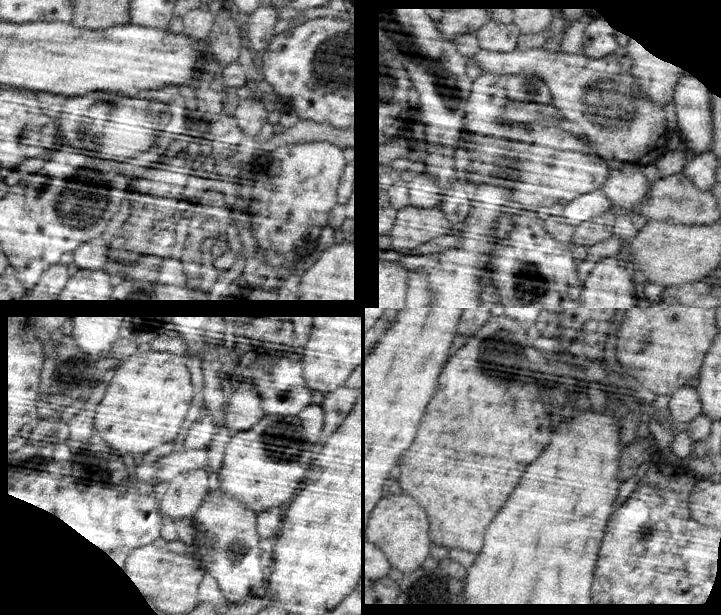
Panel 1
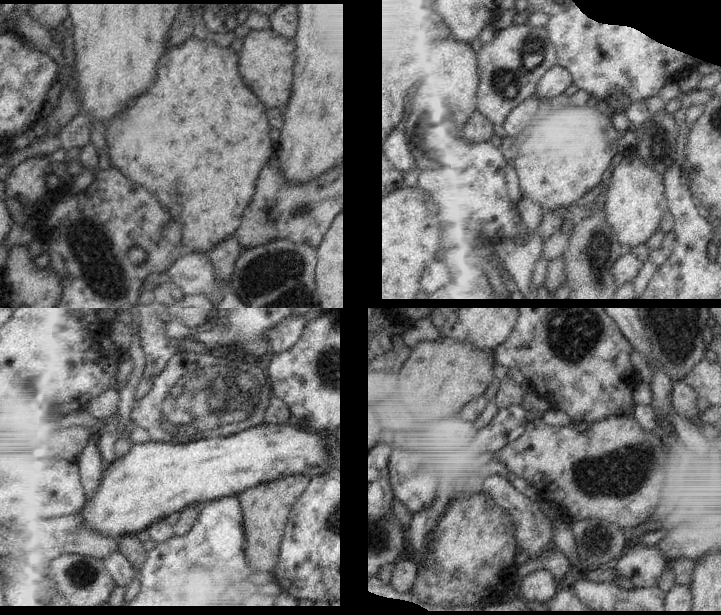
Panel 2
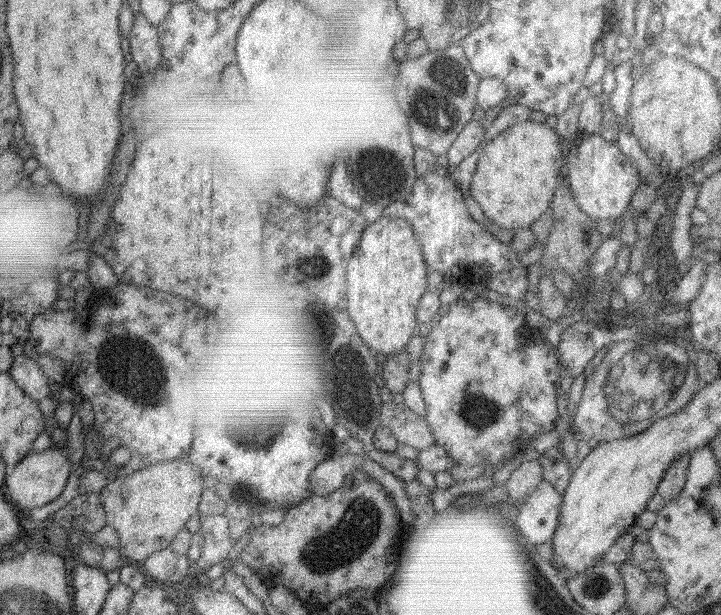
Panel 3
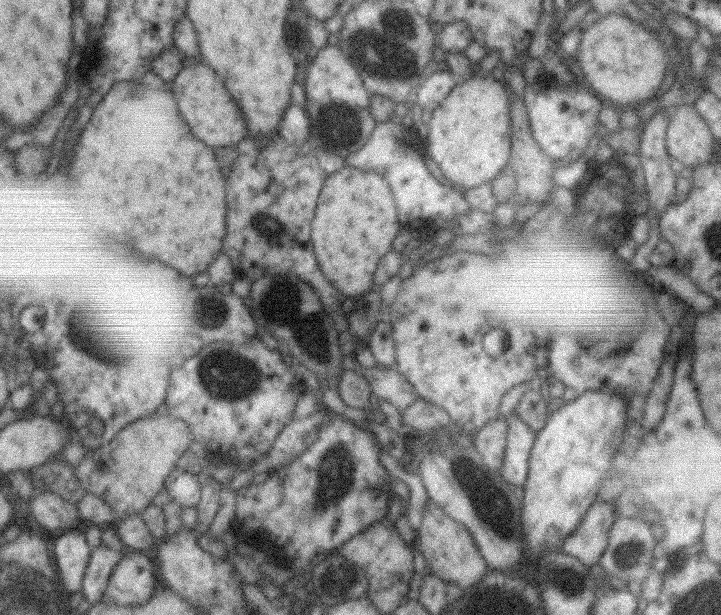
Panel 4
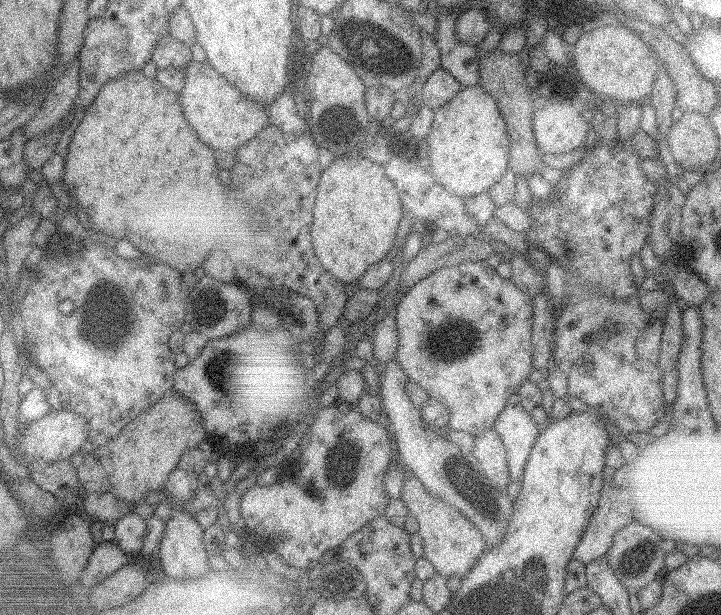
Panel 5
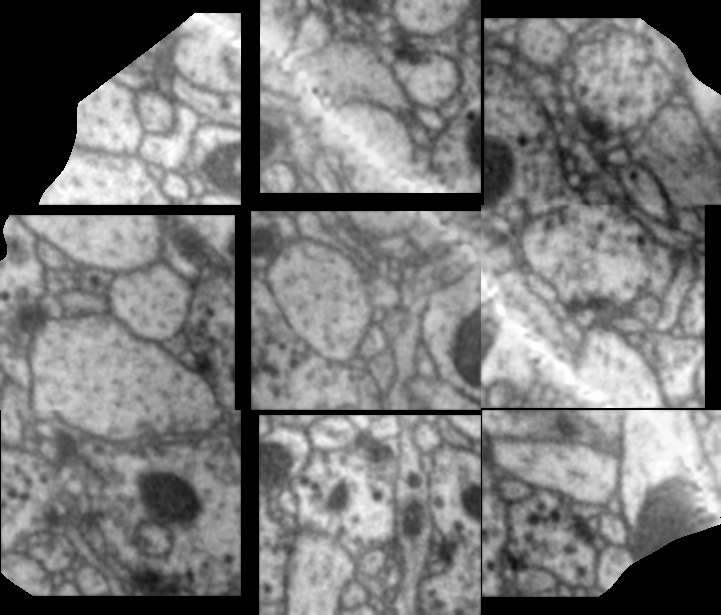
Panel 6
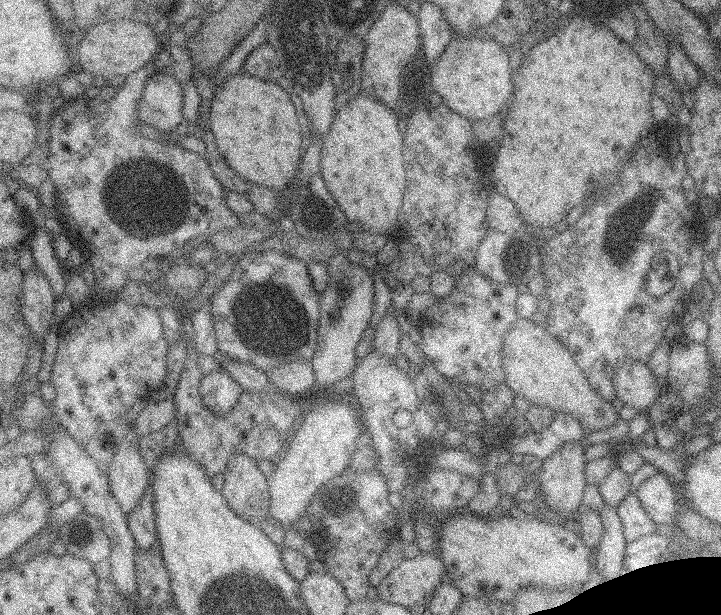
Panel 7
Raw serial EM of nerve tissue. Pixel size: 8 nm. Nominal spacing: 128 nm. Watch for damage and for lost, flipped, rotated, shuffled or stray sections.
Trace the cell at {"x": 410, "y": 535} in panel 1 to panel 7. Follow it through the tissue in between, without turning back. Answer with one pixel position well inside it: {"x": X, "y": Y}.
{"x": 473, "y": 76}

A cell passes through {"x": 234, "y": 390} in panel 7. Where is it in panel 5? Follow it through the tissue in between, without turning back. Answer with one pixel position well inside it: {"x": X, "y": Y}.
{"x": 518, "y": 431}

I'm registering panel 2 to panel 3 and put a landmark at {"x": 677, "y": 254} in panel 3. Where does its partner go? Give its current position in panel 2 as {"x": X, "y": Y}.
{"x": 683, "y": 294}

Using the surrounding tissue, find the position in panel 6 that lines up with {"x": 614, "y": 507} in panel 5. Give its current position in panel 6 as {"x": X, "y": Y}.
{"x": 671, "y": 360}

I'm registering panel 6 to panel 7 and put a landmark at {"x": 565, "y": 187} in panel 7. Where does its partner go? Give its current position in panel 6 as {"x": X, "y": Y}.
{"x": 168, "y": 412}

